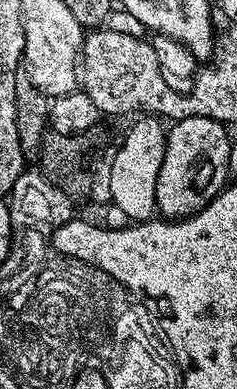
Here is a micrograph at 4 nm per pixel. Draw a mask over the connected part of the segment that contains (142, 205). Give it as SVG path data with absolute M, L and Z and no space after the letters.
M151 116L143 118L130 128L114 160L109 164L112 203L133 222L144 222L154 215L159 168L167 143L167 137L160 126L162 123Z

